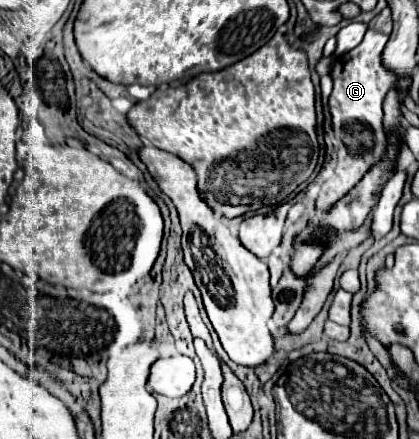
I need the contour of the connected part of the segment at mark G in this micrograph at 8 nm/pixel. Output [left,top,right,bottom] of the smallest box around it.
[316,32,396,212]

